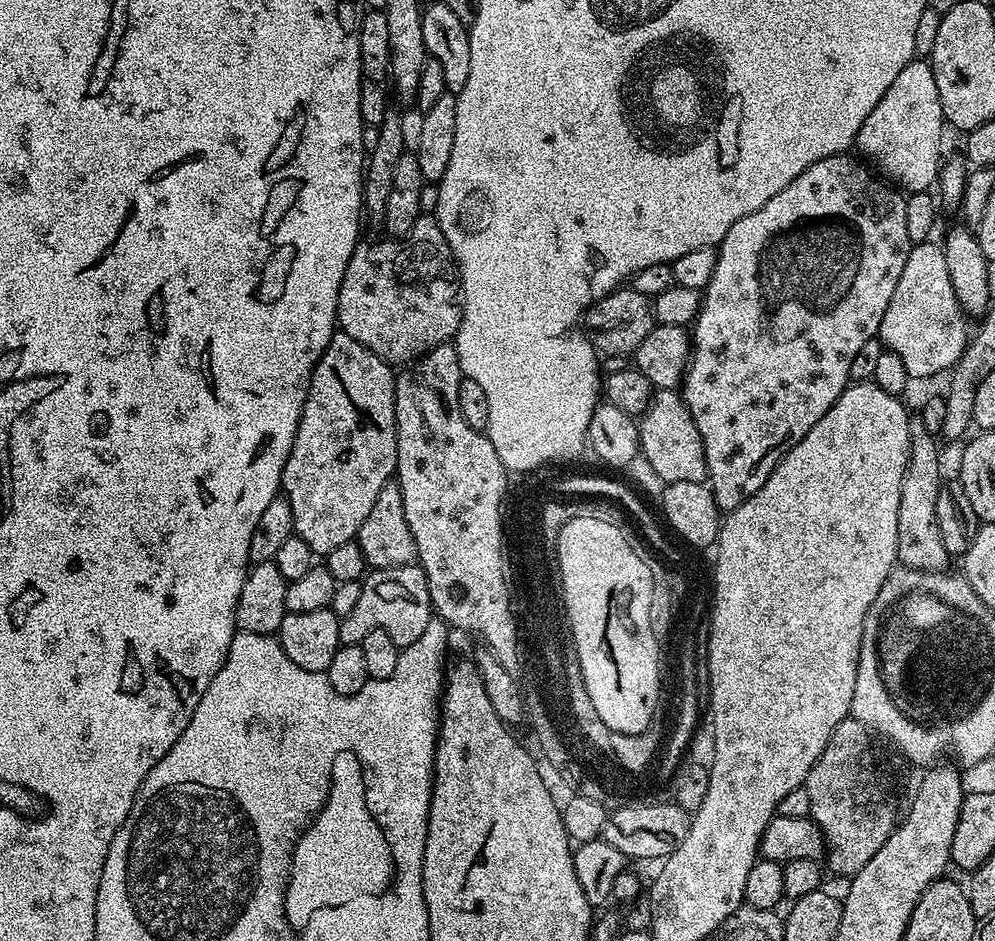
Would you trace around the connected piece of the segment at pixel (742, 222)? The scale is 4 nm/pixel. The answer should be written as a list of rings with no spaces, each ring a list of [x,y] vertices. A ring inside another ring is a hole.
[[[841,154],[822,158],[814,162],[786,190],[774,194],[762,210],[754,210],[754,214],[746,214],[746,218],[738,218],[734,226],[722,238],[716,253],[716,266],[710,282],[702,290],[700,312],[691,329],[692,358],[688,362],[688,370],[684,373],[682,395],[690,414],[694,418],[694,426],[698,426],[698,434],[702,438],[704,457],[708,474],[706,483],[712,489],[716,505],[722,510],[736,508],[746,498],[753,496],[770,478],[770,474],[778,466],[778,462],[806,434],[810,434],[810,426],[834,406],[834,402],[848,387],[850,381],[850,365],[854,363],[854,354],[866,346],[866,342],[877,339],[880,323],[886,314],[886,306],[890,306],[890,298],[894,295],[894,286],[898,286],[898,278],[902,274],[902,266],[906,266],[908,252],[913,246],[910,234],[906,234],[906,199],[895,187],[889,186],[883,179],[875,180],[859,159],[851,160],[851,155]]]

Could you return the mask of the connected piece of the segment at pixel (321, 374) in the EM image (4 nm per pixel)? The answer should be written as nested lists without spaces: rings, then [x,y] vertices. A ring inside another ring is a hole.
[[[339,330],[332,333],[322,358],[312,371],[294,446],[284,467],[282,492],[290,502],[293,533],[300,536],[314,554],[327,554],[342,546],[342,542],[355,540],[366,514],[374,507],[378,490],[393,479],[396,470],[396,377],[393,365]]]

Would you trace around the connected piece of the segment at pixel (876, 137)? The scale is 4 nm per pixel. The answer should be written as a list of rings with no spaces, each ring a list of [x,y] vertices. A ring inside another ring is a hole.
[[[914,58],[906,70],[901,70],[898,78],[894,78],[890,90],[882,94],[882,102],[870,110],[866,122],[862,122],[855,147],[860,148],[859,155],[865,161],[873,160],[885,172],[883,175],[905,193],[926,192],[937,183],[940,173],[940,139],[944,136],[944,128],[946,121],[932,65],[927,59]]]

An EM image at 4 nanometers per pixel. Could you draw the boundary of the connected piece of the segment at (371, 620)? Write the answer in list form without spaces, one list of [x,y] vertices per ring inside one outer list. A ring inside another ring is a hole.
[[[419,563],[369,571],[362,581],[358,606],[340,622],[341,644],[360,644],[370,630],[386,630],[399,648],[410,646],[422,638],[422,630],[434,619],[434,609],[426,574]]]

